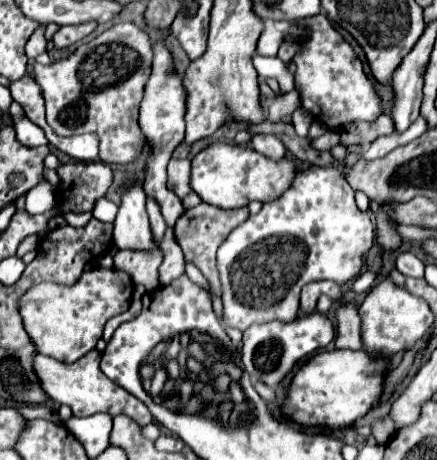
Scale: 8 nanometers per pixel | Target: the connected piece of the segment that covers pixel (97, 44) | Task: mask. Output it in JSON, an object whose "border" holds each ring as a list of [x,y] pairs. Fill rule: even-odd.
{"border":[[[132,22],[114,24],[90,42],[78,46],[72,56],[42,66],[34,62],[36,82],[40,82],[46,100],[46,120],[58,136],[80,136],[94,132],[100,140],[100,160],[106,164],[126,164],[146,150],[146,138],[138,126],[138,108],[152,66],[152,42],[148,34]]]}

